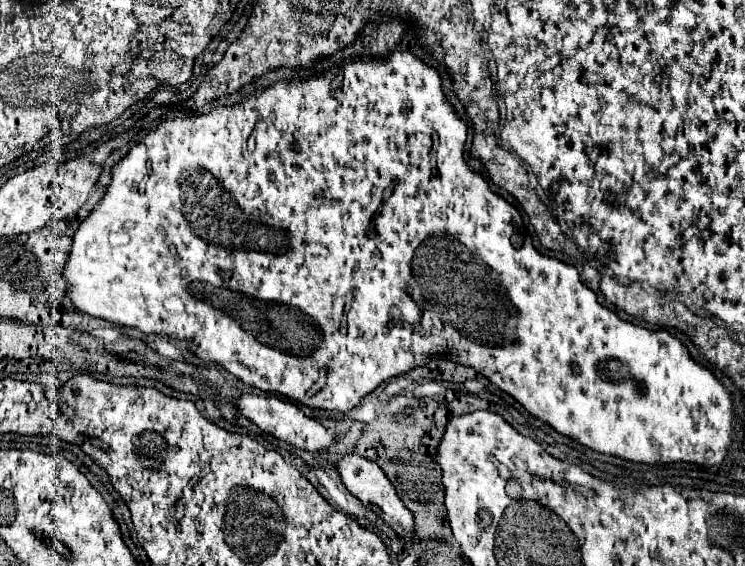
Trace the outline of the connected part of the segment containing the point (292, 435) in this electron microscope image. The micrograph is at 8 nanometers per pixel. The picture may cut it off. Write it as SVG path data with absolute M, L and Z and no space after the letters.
M241 393L237 397L231 397L231 403L241 411L243 417L251 419L259 429L263 429L265 433L271 433L273 437L283 439L289 445L295 445L299 449L315 453L315 451L335 443L333 435L329 435L327 429L321 423L317 423L311 417L305 417L303 411L293 403L285 403L285 401L277 399L277 397L257 397L257 395L249 395L249 393Z

